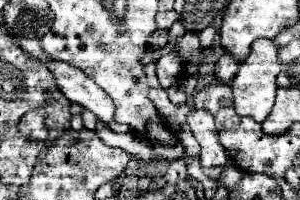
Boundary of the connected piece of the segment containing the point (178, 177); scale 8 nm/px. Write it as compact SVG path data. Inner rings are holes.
M181 159L175 160L168 168L164 175L164 179L169 184L178 184L189 176L186 165L184 166ZM182 168L182 170L180 170Z

